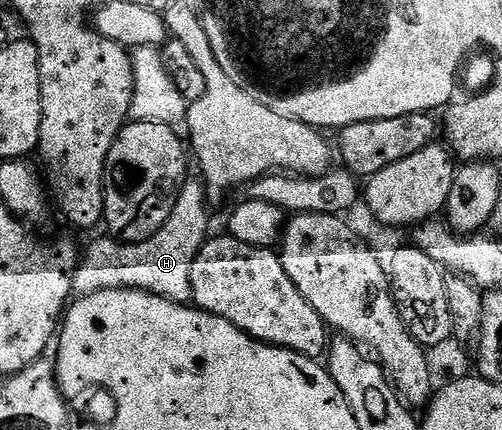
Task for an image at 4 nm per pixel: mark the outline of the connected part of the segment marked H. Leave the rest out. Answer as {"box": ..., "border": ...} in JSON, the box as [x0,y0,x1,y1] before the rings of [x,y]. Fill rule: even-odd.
{"box":[73,179,210,304],"border":[[[186,179],[185,184],[179,190],[177,201],[167,218],[167,222],[163,222],[163,226],[155,234],[151,234],[151,238],[134,244],[122,244],[121,241],[112,238],[95,241],[86,252],[84,249],[83,255],[78,261],[77,269],[73,274],[74,291],[78,295],[86,296],[92,292],[111,290],[112,288],[138,288],[144,292],[174,300],[176,304],[189,304],[193,299],[191,266],[210,235],[209,204],[205,201],[205,196],[207,197],[207,189],[200,179]]]}

